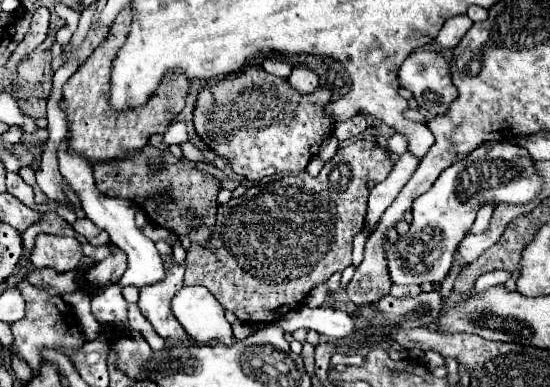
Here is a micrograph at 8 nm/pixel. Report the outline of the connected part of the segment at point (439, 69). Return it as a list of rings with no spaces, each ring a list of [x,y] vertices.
[[[412,51],[398,69],[398,83],[412,91],[418,105],[432,115],[444,113],[456,99],[450,63],[434,51]]]

